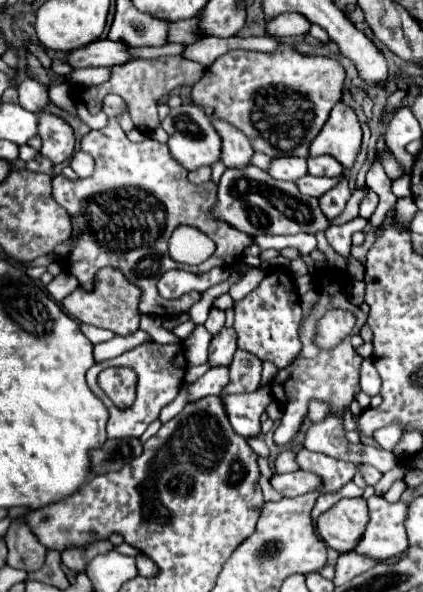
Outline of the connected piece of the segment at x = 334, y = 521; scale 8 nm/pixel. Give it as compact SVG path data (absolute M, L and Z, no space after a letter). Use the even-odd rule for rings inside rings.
M342 498L318 520L320 538L338 550L340 554L350 552L366 530L368 506L364 498Z

